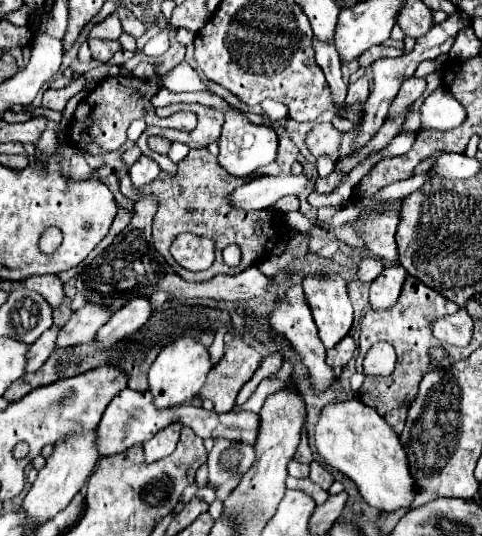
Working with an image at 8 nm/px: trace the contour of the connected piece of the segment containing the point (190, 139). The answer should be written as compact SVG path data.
M170 103L166 105L164 109L168 109L170 113L178 111L178 109L192 109L196 115L198 115L198 125L194 131L190 133L184 133L184 131L174 131L174 129L156 129L156 127L146 127L146 131L140 135L140 139L136 141L138 147L142 149L142 153L150 159L156 161L156 153L148 149L148 143L146 139L150 135L162 135L162 137L168 137L172 141L178 141L186 144L191 149L198 149L208 147L212 141L216 141L220 137L220 125L224 121L224 115L216 109L208 109L208 107L202 107L198 103Z

